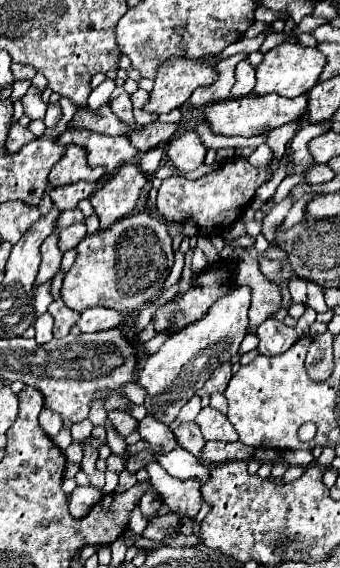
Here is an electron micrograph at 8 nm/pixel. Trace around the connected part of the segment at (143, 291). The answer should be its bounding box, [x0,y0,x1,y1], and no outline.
[61,213,173,311]

